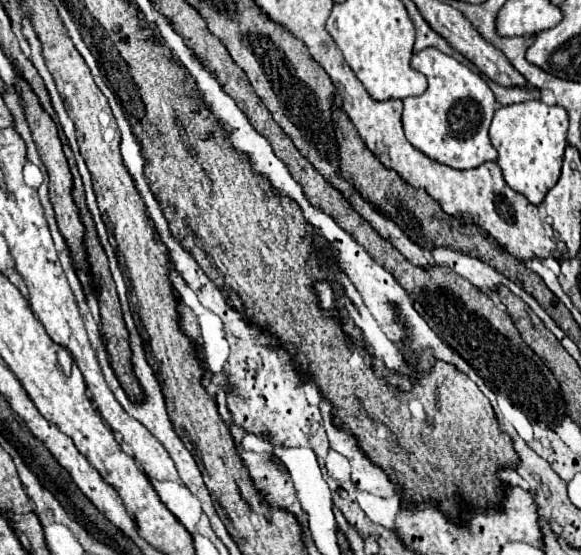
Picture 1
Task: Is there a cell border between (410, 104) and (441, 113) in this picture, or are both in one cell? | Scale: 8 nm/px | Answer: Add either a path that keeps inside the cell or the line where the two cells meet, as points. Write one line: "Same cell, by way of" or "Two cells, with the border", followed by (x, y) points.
Same cell, by way of (409, 106), (426, 113)

